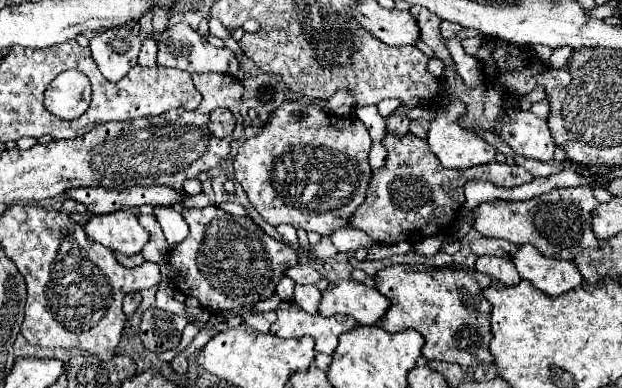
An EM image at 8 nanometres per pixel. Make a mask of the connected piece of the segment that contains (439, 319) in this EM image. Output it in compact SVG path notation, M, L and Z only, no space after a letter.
M403 264L389 266L375 276L375 288L391 302L389 310L383 316L383 328L387 332L403 332L407 328L417 330L425 338L423 356L427 360L445 360L445 362L455 362L461 366L471 364L469 368L473 368L473 364L475 366L477 364L493 364L493 356L489 354L491 304L481 294L481 290L489 284L491 284L491 278L473 268L443 266L443 268L425 270L423 266L403 266Z

